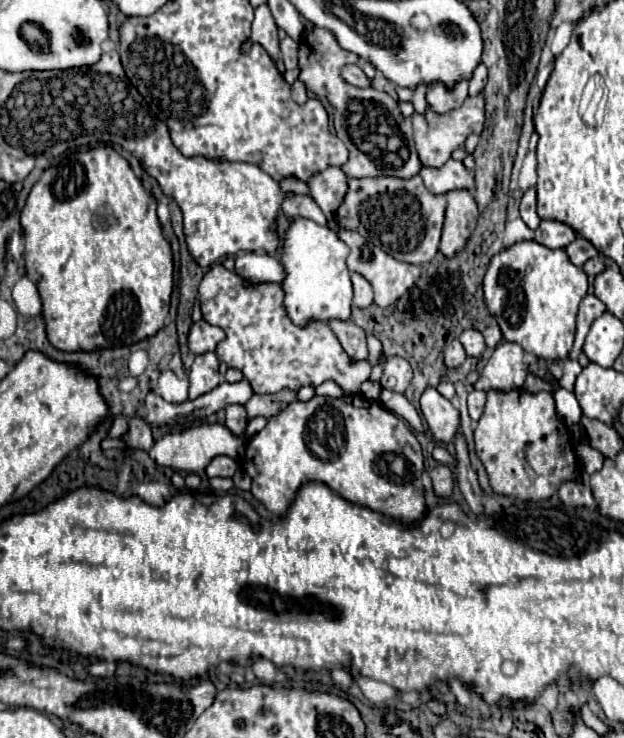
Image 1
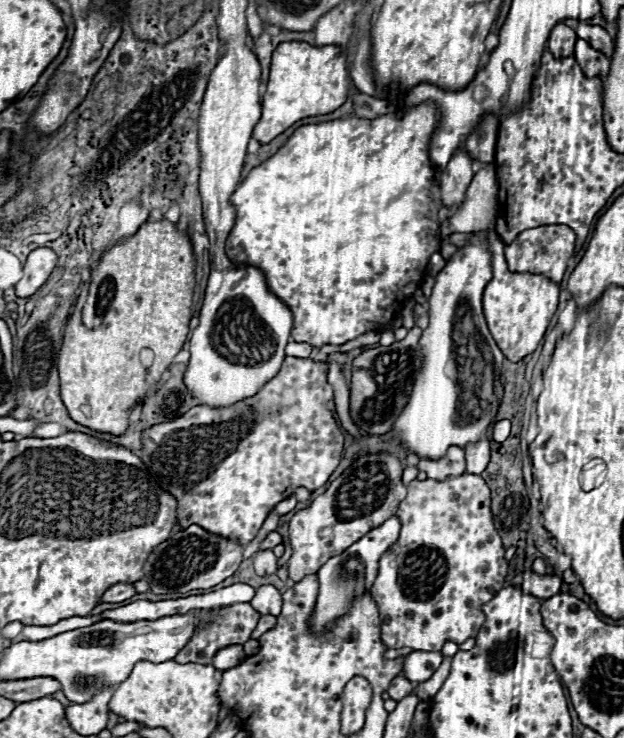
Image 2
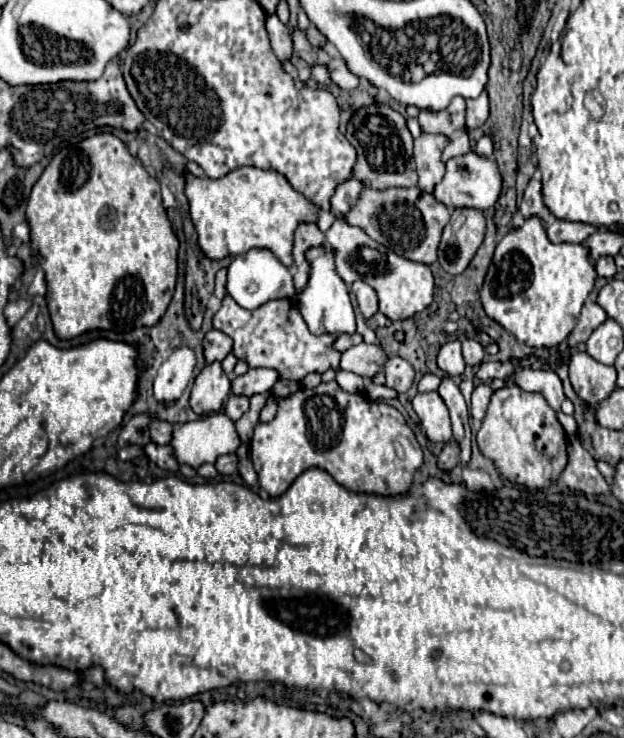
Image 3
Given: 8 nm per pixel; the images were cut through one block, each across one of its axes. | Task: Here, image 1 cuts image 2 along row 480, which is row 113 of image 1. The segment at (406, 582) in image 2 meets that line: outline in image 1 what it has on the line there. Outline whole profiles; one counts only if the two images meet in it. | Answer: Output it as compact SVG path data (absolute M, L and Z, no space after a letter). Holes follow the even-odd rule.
M468 96L468 100L464 100L464 104L460 108L454 108L452 112L444 112L444 116L436 116L436 112L432 112L432 108L426 106L424 114L414 112L412 114L412 124L414 124L414 142L416 142L416 152L420 156L420 162L424 166L432 166L432 168L440 168L450 154L456 148L462 148L466 138L470 134L482 134L484 128L484 96Z

